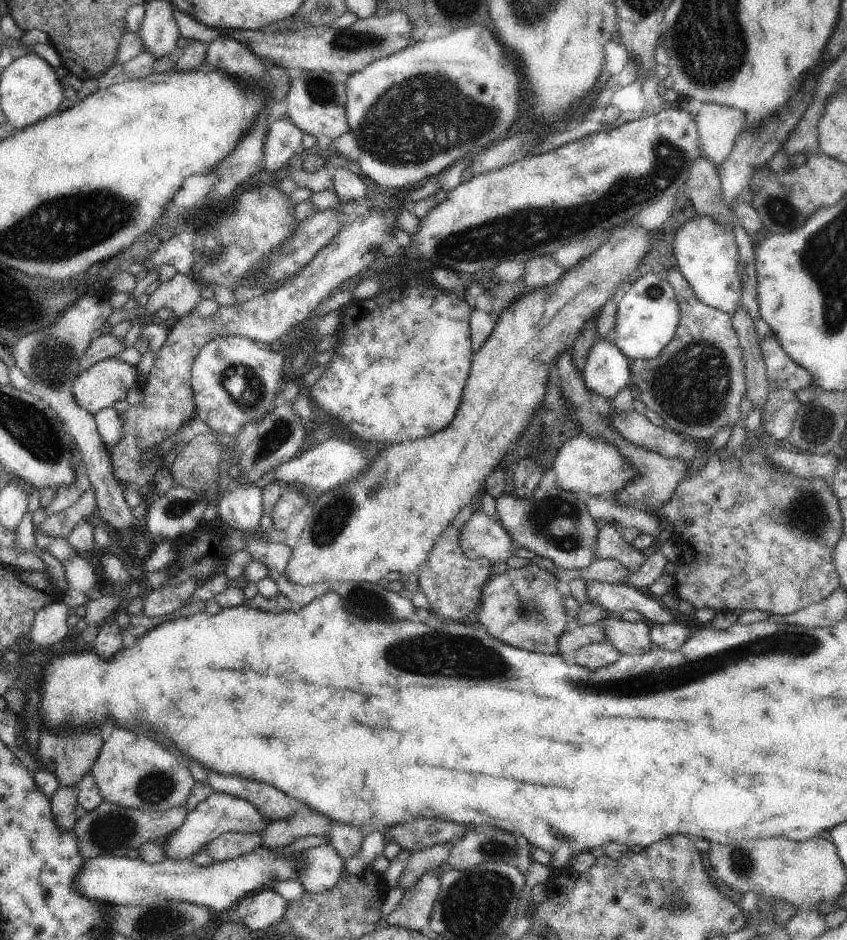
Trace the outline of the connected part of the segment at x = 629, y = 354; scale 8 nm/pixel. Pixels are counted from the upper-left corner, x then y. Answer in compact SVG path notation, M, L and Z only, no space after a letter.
M647 273L645 276L637 275L623 289L623 294L617 302L610 342L619 348L630 362L636 359L654 359L674 338L680 317L680 305L675 290L664 275L658 276L652 273Z

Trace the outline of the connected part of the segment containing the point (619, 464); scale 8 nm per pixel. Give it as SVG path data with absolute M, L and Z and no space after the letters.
M587 434L564 443L554 459L551 468L556 473L555 484L565 491L582 493L590 497L608 496L625 487L635 479L637 471L618 452L618 449L603 439L592 439Z

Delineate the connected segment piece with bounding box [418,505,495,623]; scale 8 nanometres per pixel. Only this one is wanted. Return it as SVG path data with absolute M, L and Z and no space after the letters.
M466 505L438 537L426 563L418 571L419 591L424 592L432 606L432 612L445 622L460 623L465 621L470 612L478 611L485 584L495 573L493 564L486 559L471 561L464 556L459 544L459 532L476 510Z

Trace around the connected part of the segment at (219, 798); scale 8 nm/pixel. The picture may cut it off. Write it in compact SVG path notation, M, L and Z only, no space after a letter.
M214 791L204 802L197 804L192 812L187 814L186 820L178 830L171 832L163 841L165 860L190 861L194 854L202 853L206 845L222 834L232 831L261 834L268 822L270 821L265 819L252 803Z

